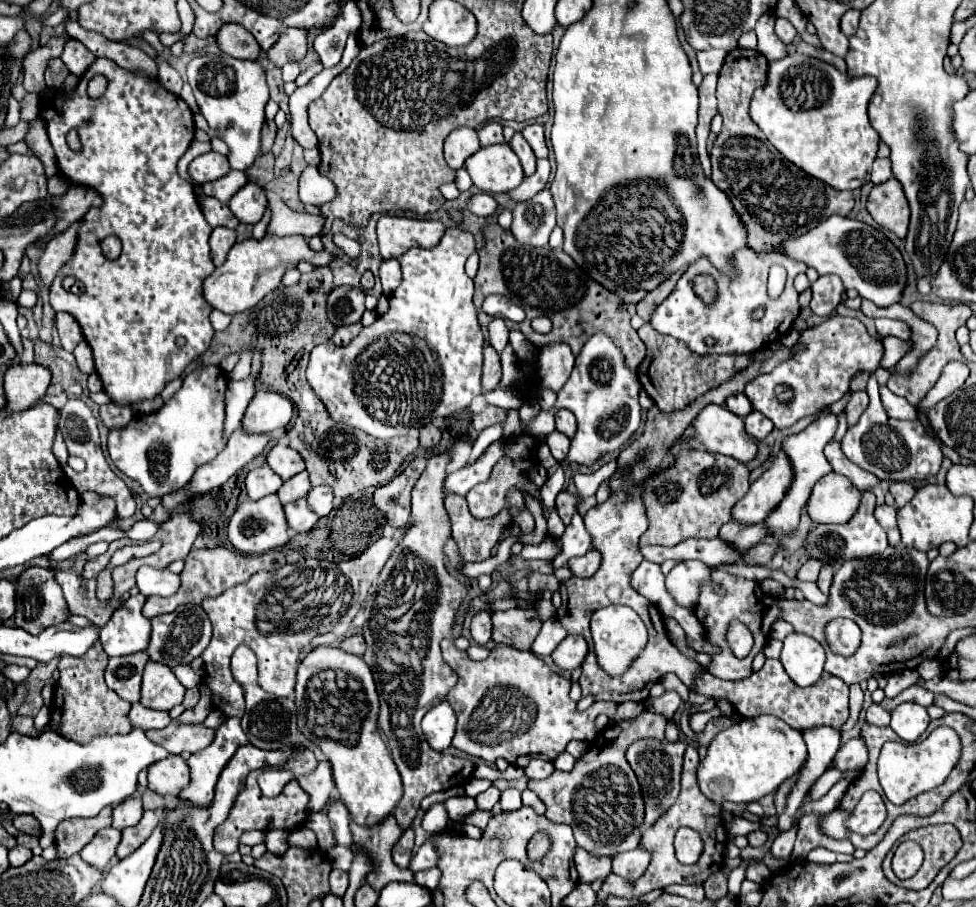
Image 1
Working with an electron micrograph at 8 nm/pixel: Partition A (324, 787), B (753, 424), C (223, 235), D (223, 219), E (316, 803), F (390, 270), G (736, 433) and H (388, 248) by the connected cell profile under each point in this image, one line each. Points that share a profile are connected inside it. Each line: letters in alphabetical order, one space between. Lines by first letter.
A E
B
C
D
F
G
H

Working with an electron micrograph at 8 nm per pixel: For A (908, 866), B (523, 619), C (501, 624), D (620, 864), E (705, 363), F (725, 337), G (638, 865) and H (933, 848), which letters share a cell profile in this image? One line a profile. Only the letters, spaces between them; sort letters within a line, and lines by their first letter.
A
B C
D G
E
F
H

